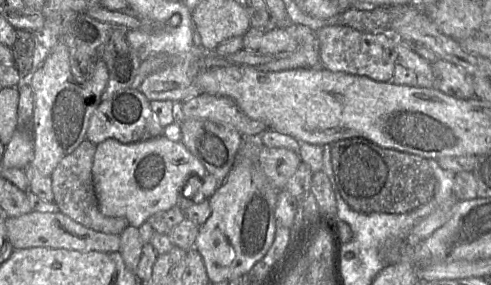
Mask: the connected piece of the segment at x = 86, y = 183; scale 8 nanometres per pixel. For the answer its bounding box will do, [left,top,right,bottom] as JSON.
[51,140,128,235]

